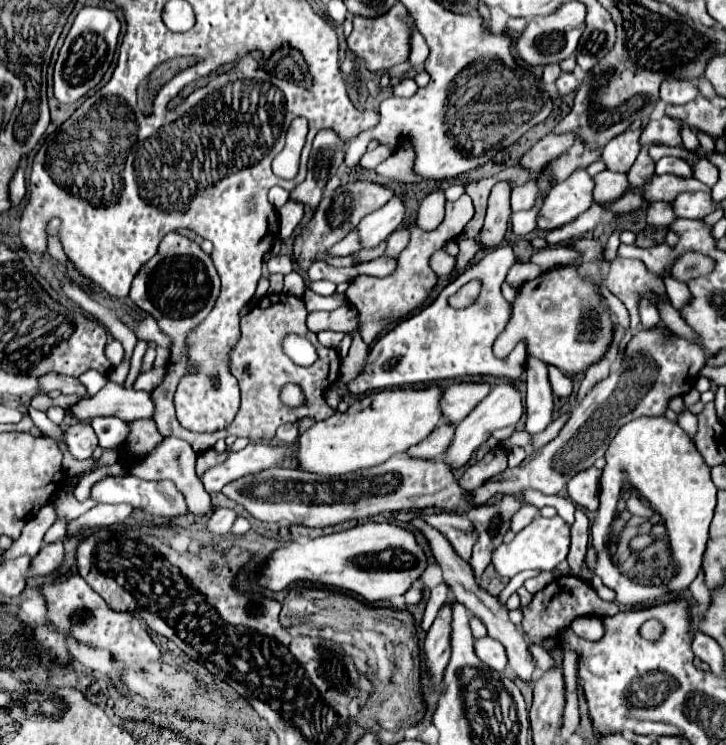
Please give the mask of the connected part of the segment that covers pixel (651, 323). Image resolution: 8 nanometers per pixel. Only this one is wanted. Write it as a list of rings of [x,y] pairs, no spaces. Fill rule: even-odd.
[[[650,302],[641,304],[639,314],[641,314],[641,324],[645,330],[651,330],[651,328],[657,327],[662,323],[658,309]]]

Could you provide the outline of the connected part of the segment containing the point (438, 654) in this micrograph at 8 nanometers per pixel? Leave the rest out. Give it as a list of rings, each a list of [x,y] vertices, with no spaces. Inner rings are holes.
[[[449,602],[443,604],[433,626],[429,628],[423,650],[425,650],[427,666],[431,672],[431,682],[435,686],[439,686],[443,680],[443,670],[451,656],[451,650],[449,650]]]

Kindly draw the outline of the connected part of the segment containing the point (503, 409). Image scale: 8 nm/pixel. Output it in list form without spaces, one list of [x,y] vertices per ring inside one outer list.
[[[501,382],[497,386],[491,388],[489,396],[485,400],[479,402],[479,406],[465,418],[457,424],[457,430],[455,430],[455,438],[447,450],[447,458],[445,462],[449,462],[453,468],[459,468],[463,466],[471,454],[483,444],[489,440],[489,436],[497,430],[497,428],[505,428],[505,426],[511,426],[511,424],[517,424],[521,420],[525,412],[525,406],[523,406],[523,398],[521,398],[521,392],[519,388],[513,384],[513,382]]]

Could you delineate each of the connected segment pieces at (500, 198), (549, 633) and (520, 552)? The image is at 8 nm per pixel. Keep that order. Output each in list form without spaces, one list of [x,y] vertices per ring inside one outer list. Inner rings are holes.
[[[501,180],[493,186],[489,194],[489,206],[487,206],[487,218],[481,230],[481,240],[487,248],[493,248],[503,242],[503,236],[507,232],[507,222],[511,216],[511,184],[507,180]]]
[[[563,576],[553,580],[547,588],[543,588],[541,592],[537,592],[531,600],[529,606],[523,608],[523,630],[529,636],[529,640],[533,640],[539,646],[545,646],[547,650],[551,650],[557,642],[557,634],[569,626],[577,616],[583,614],[595,614],[597,616],[613,616],[619,612],[619,606],[615,602],[605,602],[601,600],[595,590],[583,582],[581,578],[571,578],[571,576]],[[543,640],[547,640],[547,644],[543,644]]]
[[[537,516],[527,528],[517,532],[513,542],[501,544],[493,552],[491,562],[495,570],[507,578],[513,578],[523,570],[553,570],[567,558],[569,544],[571,544],[571,526],[561,516],[555,516],[555,518]]]

